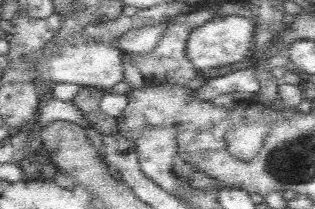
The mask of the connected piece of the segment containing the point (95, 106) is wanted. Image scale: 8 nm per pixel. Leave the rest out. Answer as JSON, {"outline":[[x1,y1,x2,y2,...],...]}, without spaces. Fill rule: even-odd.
{"outline":[[83,87,77,97,73,99,73,103,83,111,85,119,95,125,97,131,103,131,105,135,111,135,111,133,119,133,119,121,105,115,101,111,101,97,103,97,103,91,101,89,95,89,95,87]]}

